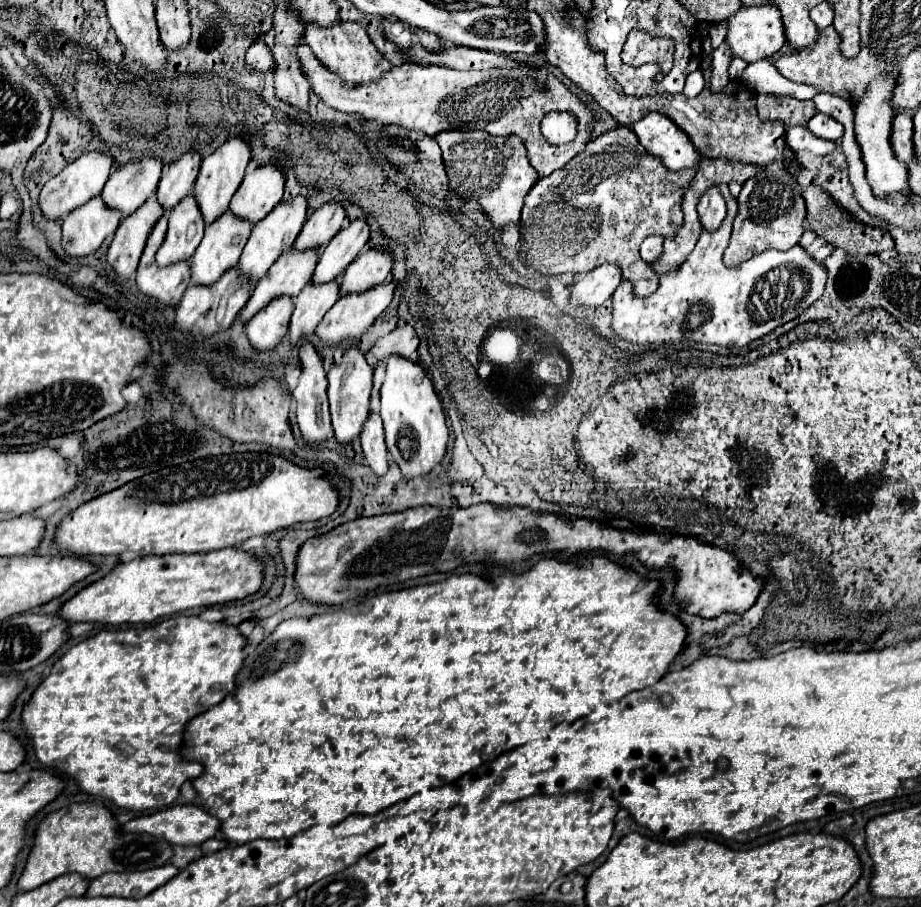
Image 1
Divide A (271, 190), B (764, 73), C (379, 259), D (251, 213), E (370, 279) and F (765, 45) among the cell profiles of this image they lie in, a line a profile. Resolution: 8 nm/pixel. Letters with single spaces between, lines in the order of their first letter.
A D
B
C E
F

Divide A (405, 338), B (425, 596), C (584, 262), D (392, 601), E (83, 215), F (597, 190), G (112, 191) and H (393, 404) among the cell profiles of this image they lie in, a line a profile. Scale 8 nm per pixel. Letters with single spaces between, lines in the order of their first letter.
A
B D
C F
E
G
H

